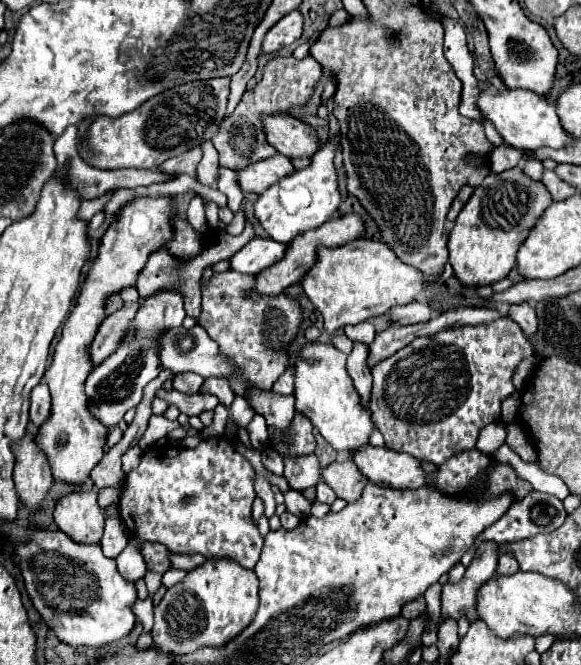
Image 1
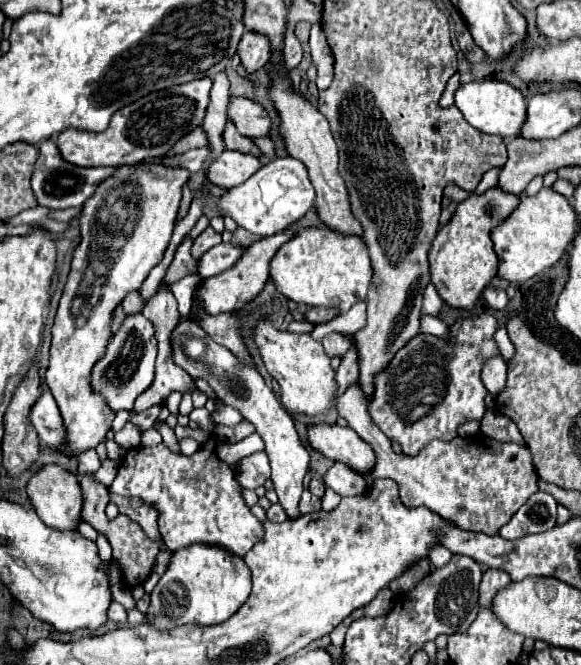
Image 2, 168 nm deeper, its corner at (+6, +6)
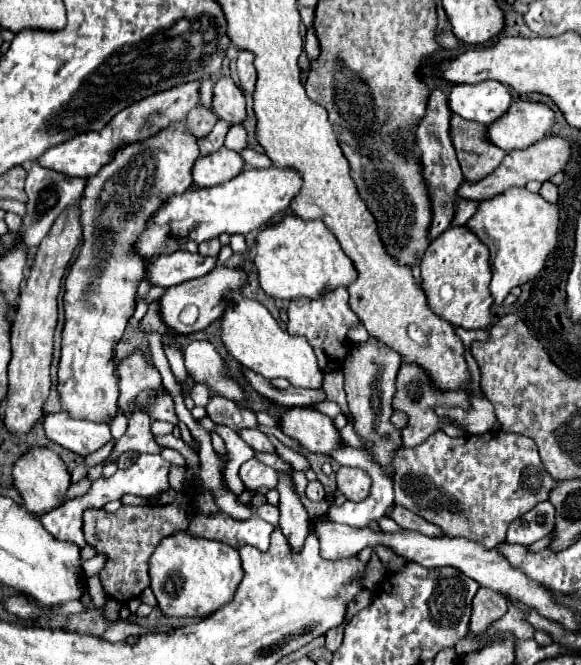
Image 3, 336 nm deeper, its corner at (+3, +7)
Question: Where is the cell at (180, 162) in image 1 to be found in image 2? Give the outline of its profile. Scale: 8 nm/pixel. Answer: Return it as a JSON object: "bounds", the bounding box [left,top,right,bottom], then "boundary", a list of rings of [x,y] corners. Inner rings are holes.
{"bounds":[173,127,207,155],"boundary":[[[197,127],[197,129],[193,129],[191,133],[183,135],[181,141],[177,141],[177,145],[173,147],[173,153],[181,155],[181,153],[185,153],[185,151],[189,151],[189,149],[197,149],[197,147],[201,147],[201,145],[205,145],[205,143],[207,143],[205,131],[203,131],[203,127]]]}

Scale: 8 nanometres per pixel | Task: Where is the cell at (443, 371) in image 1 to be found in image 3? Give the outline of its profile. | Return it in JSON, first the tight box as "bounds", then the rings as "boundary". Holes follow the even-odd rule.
{"bounds":[392,364,472,448],"boundary":[[[402,364],[398,378],[396,378],[396,396],[392,400],[392,408],[396,412],[404,412],[408,416],[408,424],[400,430],[402,432],[402,444],[408,448],[414,448],[422,444],[430,434],[436,430],[442,430],[444,424],[452,424],[450,418],[442,418],[436,414],[436,406],[446,406],[446,408],[464,408],[470,410],[472,402],[468,398],[468,392],[464,388],[452,390],[452,392],[440,392],[434,388],[432,380],[428,380],[428,374],[418,368],[418,364]]]}

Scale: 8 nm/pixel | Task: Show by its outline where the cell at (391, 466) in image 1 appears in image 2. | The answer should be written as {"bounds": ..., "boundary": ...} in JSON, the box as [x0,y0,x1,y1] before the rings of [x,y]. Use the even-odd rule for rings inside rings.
{"bounds":[307,423,373,473],"boundary":[[[315,423],[307,427],[309,445],[323,453],[325,457],[345,463],[359,473],[373,469],[373,451],[351,427],[341,427],[337,423]]]}

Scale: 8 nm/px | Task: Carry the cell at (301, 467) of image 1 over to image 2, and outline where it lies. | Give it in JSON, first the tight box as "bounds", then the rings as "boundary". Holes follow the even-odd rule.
{"bounds":[171,319,309,519],"boundary":[[[189,319],[181,321],[175,327],[171,343],[175,363],[183,367],[191,375],[191,379],[205,379],[225,405],[235,407],[243,415],[243,419],[255,425],[255,431],[265,441],[265,451],[271,463],[271,481],[279,497],[279,503],[289,519],[301,517],[297,505],[303,491],[303,477],[309,471],[309,453],[299,441],[291,415],[279,405],[275,393],[265,385],[263,377],[253,367],[241,363],[227,347],[217,345],[197,323]]]}

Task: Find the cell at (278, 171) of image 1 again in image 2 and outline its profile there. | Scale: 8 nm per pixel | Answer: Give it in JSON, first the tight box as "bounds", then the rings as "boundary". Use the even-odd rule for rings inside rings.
{"bounds":[205,151,263,189],"boundary":[[[223,151],[205,171],[205,177],[209,183],[231,189],[233,185],[239,185],[241,181],[247,181],[263,161],[253,155],[237,153],[237,151]]]}

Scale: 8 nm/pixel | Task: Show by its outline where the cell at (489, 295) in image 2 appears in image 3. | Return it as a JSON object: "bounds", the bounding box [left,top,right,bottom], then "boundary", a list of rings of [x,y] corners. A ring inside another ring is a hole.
{"bounds":[466,188,560,306],"boundary":[[[510,188],[500,196],[484,200],[478,206],[478,212],[466,222],[466,226],[490,250],[490,292],[494,298],[494,306],[500,306],[508,296],[510,288],[534,280],[540,274],[546,258],[556,250],[560,210],[556,204],[544,200],[540,194],[532,194],[526,188]]]}

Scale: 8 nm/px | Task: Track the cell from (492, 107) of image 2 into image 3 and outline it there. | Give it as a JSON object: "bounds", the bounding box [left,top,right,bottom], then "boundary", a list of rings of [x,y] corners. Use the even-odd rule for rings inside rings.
{"bounds":[448,82,512,126],"boundary":[[[480,82],[480,84],[456,84],[448,96],[450,110],[464,120],[480,122],[484,126],[492,120],[500,120],[512,106],[512,94],[504,84]]]}

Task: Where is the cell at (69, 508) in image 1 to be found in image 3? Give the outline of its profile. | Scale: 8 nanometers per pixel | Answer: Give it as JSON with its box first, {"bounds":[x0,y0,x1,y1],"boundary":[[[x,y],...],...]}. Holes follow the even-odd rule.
{"bounds":[12,448,72,514],"boundary":[[[34,448],[28,454],[24,454],[12,470],[14,484],[20,490],[24,498],[24,508],[32,514],[44,514],[54,508],[58,508],[66,500],[66,492],[72,484],[70,472],[66,470],[66,464],[60,460],[60,456],[48,448]]]}

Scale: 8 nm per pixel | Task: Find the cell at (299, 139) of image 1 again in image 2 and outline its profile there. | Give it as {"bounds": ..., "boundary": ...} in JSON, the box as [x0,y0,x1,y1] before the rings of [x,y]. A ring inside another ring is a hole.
{"bounds":[227,97,271,137],"boundary":[[[231,97],[227,107],[227,119],[245,137],[265,137],[271,125],[267,111],[247,97]]]}

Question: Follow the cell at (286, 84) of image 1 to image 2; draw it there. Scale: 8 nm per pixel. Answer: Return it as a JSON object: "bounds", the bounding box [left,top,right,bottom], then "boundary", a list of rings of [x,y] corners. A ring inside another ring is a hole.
{"bounds":[223,121,263,157],"boundary":[[[229,121],[227,127],[225,127],[225,133],[223,133],[223,139],[225,139],[225,145],[227,149],[233,149],[233,151],[239,151],[239,153],[249,153],[249,155],[255,155],[255,157],[263,157],[261,149],[247,137],[243,137],[241,133],[237,133],[235,125]]]}

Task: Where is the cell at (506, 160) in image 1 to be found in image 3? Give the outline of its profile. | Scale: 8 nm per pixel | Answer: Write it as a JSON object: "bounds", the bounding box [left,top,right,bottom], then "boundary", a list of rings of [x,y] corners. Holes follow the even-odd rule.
{"bounds":[452,199,480,226],"boundary":[[[459,199],[456,204],[456,212],[454,215],[454,220],[452,221],[452,226],[461,226],[466,224],[466,222],[473,216],[476,212],[480,201],[469,200],[469,199]]]}

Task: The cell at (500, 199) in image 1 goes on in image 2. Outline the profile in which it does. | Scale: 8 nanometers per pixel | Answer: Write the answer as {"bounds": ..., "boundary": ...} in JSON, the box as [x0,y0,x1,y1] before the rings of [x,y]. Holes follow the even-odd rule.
{"bounds":[429,189,519,309],"boundary":[[[489,189],[483,195],[471,193],[455,211],[453,219],[443,225],[429,249],[429,273],[431,283],[437,287],[439,297],[453,309],[471,309],[483,289],[497,273],[497,255],[489,241],[489,229],[499,225],[517,207],[519,197],[501,193],[501,189]]]}

